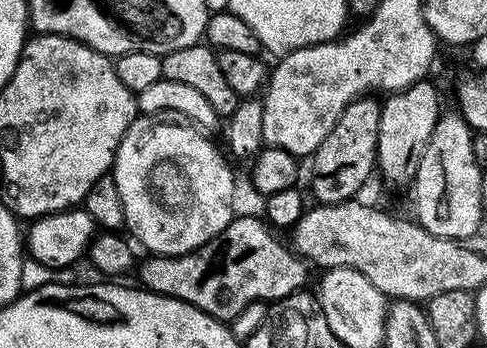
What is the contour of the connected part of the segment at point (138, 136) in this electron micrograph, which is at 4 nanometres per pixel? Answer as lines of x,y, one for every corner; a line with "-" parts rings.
137,117
135,121
132,122
130,129
126,133
126,137
122,137
122,145
118,145
116,161
112,164
110,174
112,179
118,185
118,197
122,197
124,227
127,228
127,230
132,230
133,236
131,235
131,238
135,240
137,244
140,242
141,245
145,247
145,252
154,255
181,255
187,251
198,249
203,243
210,241
210,237
222,233
222,229
226,229
226,225
234,218
234,210
232,211
232,194
236,191
236,179
232,176
231,165
233,166
233,164
226,158
225,152
221,150
221,148
220,152
219,149
204,136
207,134
205,134
203,130
197,129
192,125
185,125
180,121
172,121
176,123
156,122
160,121
157,121
152,117

